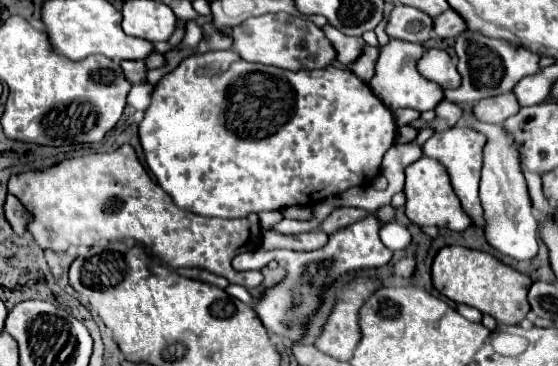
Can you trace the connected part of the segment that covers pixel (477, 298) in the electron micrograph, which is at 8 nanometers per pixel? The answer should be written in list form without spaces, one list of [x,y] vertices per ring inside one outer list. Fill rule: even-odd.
[[[458,245],[442,247],[438,251],[438,255],[434,257],[432,281],[434,281],[434,287],[448,299],[458,301],[458,303],[468,303],[468,305],[480,309],[482,313],[492,315],[498,323],[518,325],[526,319],[526,313],[530,311],[526,293],[532,285],[532,279],[528,275],[504,265],[502,261],[498,261],[496,257],[492,257],[484,251],[458,247]]]

